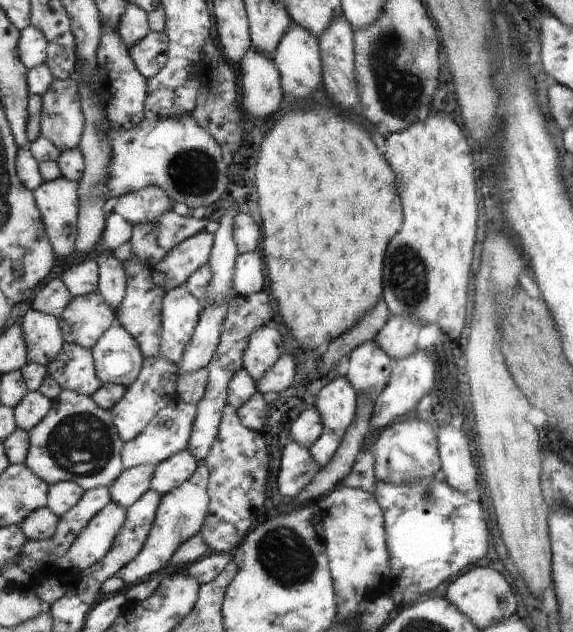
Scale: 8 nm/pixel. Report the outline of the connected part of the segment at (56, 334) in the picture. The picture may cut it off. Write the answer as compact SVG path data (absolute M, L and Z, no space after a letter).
M31 307L22 327L27 338L29 362L47 367L53 364L67 343L60 319Z

